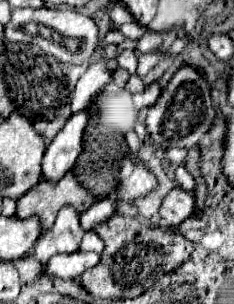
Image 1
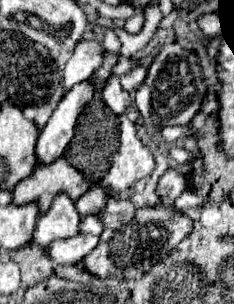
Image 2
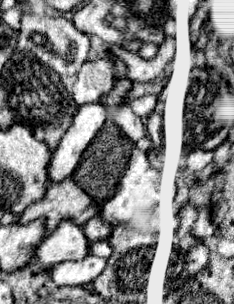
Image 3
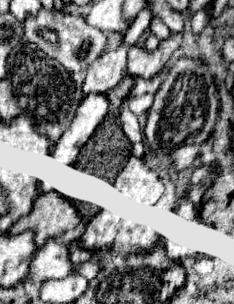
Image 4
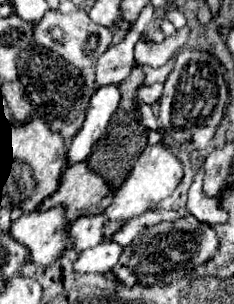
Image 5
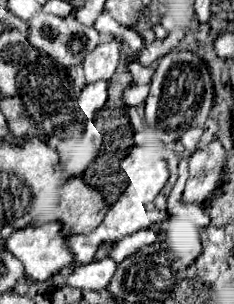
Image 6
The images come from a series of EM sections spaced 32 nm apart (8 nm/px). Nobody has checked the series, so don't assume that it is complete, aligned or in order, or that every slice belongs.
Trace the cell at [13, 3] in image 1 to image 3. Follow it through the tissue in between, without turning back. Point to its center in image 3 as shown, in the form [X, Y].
[38, 6]

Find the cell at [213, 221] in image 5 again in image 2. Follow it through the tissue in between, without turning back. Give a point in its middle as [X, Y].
[188, 199]

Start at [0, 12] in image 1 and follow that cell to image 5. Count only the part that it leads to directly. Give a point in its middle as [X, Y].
[32, 9]

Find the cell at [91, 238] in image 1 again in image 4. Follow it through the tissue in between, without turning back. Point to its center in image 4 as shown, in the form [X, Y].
[90, 270]

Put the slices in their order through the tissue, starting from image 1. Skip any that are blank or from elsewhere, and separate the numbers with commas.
1, 2, 3, 4, 5, 6

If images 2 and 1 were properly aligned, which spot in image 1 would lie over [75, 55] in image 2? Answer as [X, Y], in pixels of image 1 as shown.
[88, 72]

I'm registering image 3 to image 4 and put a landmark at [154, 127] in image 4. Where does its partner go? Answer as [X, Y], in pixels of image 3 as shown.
[158, 126]

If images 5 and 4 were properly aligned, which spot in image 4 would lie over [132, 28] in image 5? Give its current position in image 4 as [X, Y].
[127, 34]

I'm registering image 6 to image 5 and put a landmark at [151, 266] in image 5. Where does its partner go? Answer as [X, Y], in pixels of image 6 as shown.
[141, 284]

